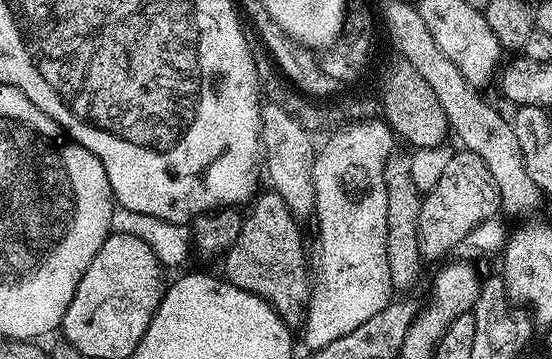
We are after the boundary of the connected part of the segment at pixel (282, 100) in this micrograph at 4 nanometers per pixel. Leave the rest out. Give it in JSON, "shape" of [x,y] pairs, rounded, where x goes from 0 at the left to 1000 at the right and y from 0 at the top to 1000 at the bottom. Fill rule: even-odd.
{"shape":[[[453,61],[442,64],[440,92],[444,95],[444,117],[451,117],[451,150],[458,150],[458,184],[466,184],[466,217],[469,220],[475,265],[489,287],[509,295],[509,306],[516,306],[516,318],[524,318],[524,329],[538,329],[538,340],[545,340],[545,351],[553,351],[556,368],[576,373],[576,368],[587,365],[585,370],[598,373],[616,357],[627,357],[632,345],[652,334],[676,334],[688,320],[690,290],[685,276],[629,279],[623,290],[607,290],[598,301],[592,292],[598,287],[565,284],[562,276],[551,273],[502,198],[491,156],[484,148],[484,131],[478,128],[476,109],[469,103],[469,86],[462,81],[460,67]]]}

